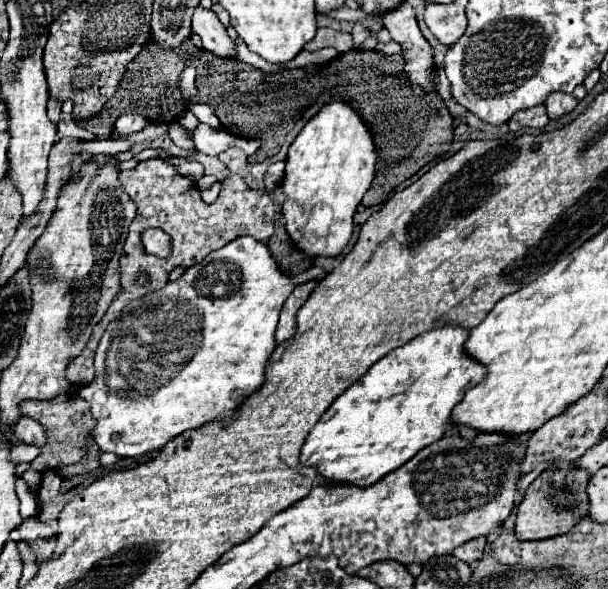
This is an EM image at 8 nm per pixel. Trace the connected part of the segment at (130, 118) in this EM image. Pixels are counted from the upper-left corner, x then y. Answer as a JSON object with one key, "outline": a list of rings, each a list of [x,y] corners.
{"outline":[[[120,115],[116,119],[114,131],[118,135],[130,135],[130,133],[136,133],[136,131],[144,129],[146,125],[148,125],[148,119],[142,117],[142,115]]]}

